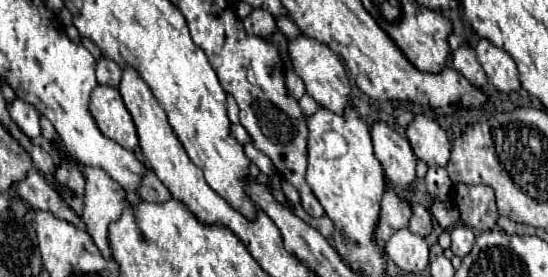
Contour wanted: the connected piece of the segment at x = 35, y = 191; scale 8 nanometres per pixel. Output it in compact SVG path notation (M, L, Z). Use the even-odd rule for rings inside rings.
M30 170L24 180L18 182L18 194L22 196L22 200L26 200L32 208L38 210L48 210L54 216L74 224L74 226L82 226L80 216L74 212L74 208L70 208L70 204L34 170Z

